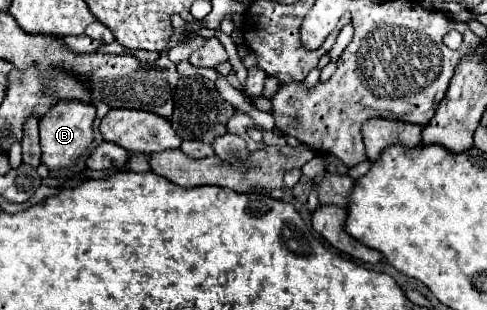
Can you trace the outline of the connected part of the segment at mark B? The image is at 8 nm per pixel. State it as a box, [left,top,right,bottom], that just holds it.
[41,101,95,171]

